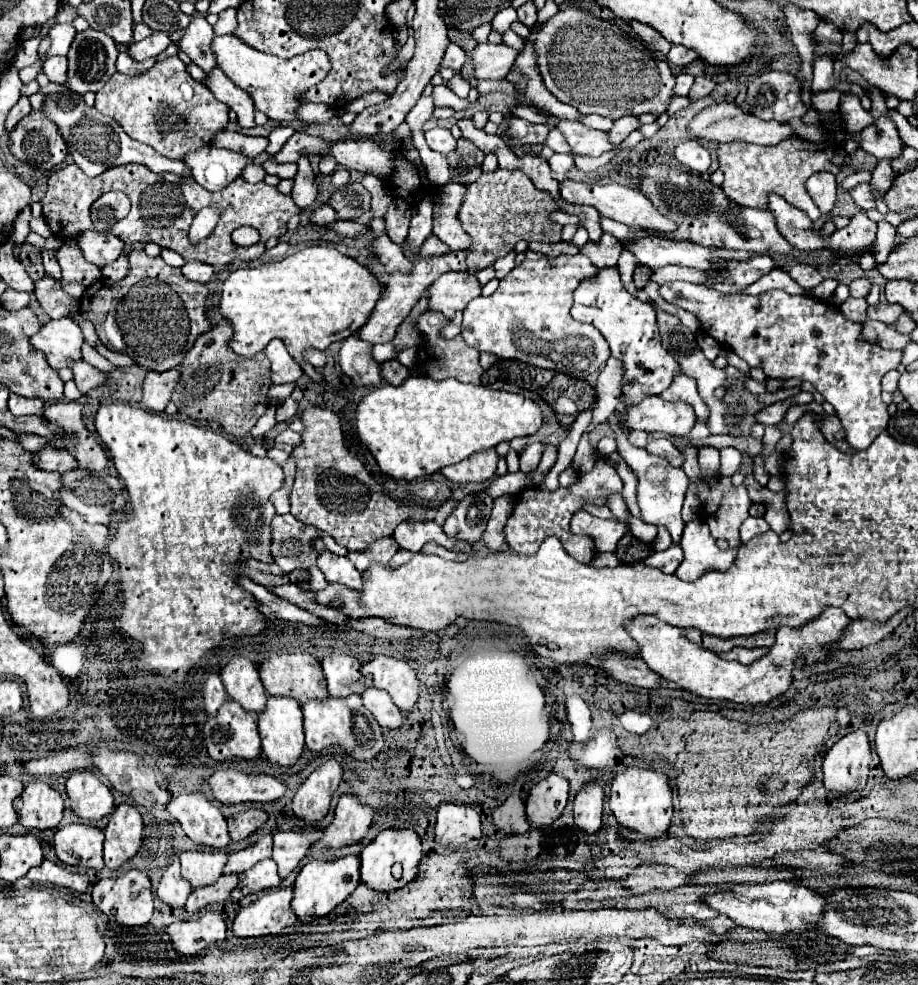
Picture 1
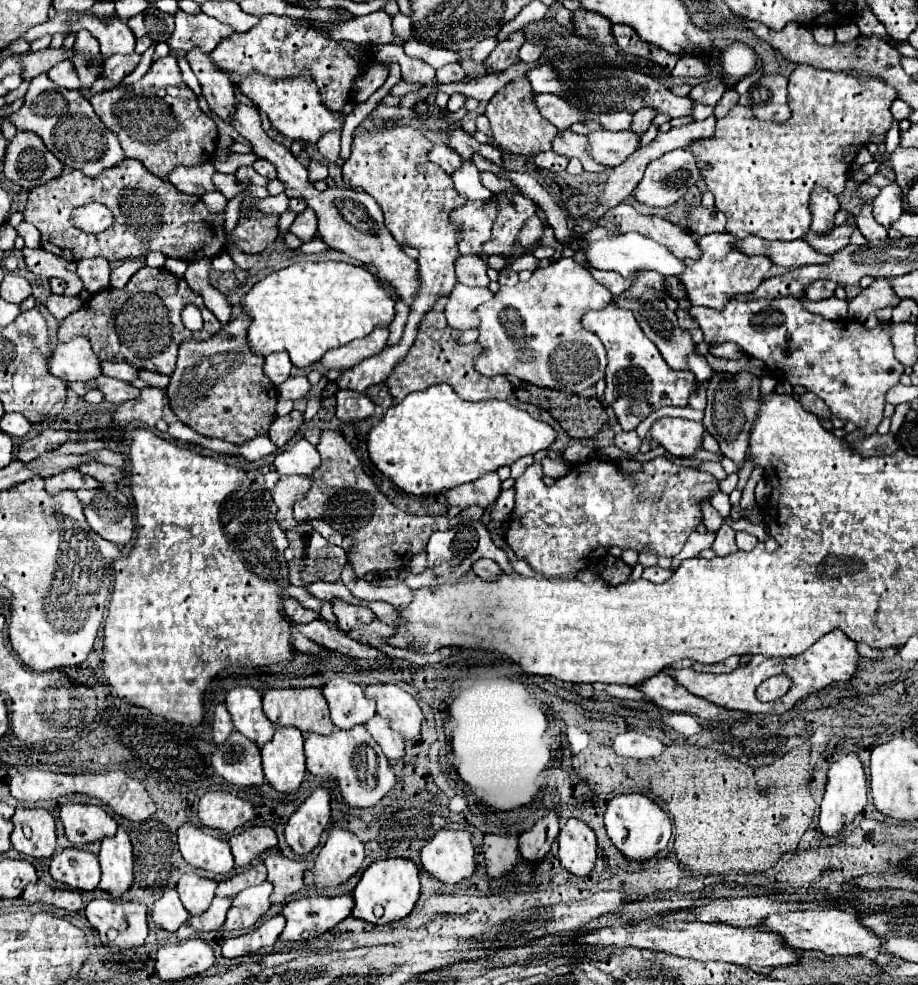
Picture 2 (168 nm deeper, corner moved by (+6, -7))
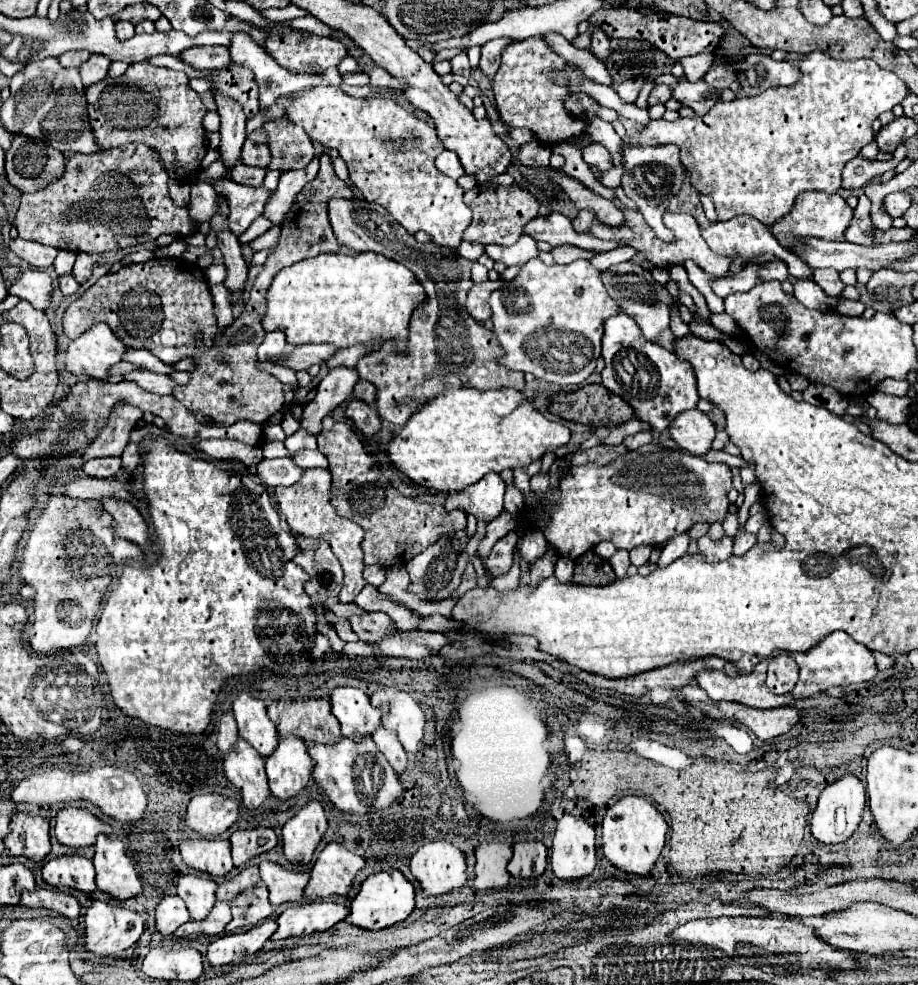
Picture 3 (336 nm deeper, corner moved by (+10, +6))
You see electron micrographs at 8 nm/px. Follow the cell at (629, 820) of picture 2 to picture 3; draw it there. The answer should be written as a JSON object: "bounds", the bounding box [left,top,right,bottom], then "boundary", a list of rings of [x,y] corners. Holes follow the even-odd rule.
{"bounds":[601,796,667,876],"boundary":[[[627,796],[615,802],[603,820],[603,836],[601,836],[601,848],[605,858],[619,870],[635,876],[649,876],[653,870],[667,834],[667,822],[661,816],[661,812],[645,798]]]}

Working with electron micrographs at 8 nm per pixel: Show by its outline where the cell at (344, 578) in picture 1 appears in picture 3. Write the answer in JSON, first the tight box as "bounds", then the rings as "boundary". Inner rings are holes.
{"bounds":[349,612,399,644],"boundary":[[[365,612],[363,616],[349,618],[349,622],[351,622],[355,634],[359,636],[359,640],[363,640],[367,644],[377,644],[383,638],[399,632],[395,628],[393,620],[387,614],[381,614],[381,612]]]}

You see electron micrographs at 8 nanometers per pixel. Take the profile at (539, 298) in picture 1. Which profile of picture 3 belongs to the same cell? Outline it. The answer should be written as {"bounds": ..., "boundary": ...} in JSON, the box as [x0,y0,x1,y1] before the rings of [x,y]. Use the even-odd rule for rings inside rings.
{"bounds":[489,258,621,386],"boundary":[[[539,258],[529,260],[511,282],[491,294],[489,304],[493,310],[493,332],[497,334],[505,350],[505,356],[499,362],[511,370],[531,372],[535,378],[553,384],[583,386],[587,378],[595,372],[595,362],[601,356],[605,320],[621,312],[617,302],[607,294],[599,276],[601,272],[593,268],[589,260],[575,260],[567,266],[545,266]]]}

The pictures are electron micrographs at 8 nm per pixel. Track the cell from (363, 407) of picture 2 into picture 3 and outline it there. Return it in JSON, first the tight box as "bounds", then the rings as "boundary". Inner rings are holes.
{"bounds":[345,398,381,436],"boundary":[[[355,398],[349,400],[345,416],[349,420],[353,420],[355,426],[365,436],[375,436],[381,430],[381,418],[379,418],[379,414],[371,406],[367,406],[365,402],[361,402],[361,400],[355,400]]]}

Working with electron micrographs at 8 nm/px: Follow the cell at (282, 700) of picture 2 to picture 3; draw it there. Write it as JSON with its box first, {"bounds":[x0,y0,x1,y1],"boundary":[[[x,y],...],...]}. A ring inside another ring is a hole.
{"bounds":[267,700,341,744],"boundary":[[[275,700],[267,712],[281,736],[293,734],[311,744],[333,744],[341,738],[339,722],[327,700]]]}

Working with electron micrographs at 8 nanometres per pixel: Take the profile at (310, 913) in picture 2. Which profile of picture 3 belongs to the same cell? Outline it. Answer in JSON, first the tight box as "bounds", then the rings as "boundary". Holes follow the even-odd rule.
{"bounds":[271,902,349,940],"boundary":[[[311,902],[289,906],[277,918],[277,932],[271,940],[283,940],[293,936],[307,936],[313,932],[331,930],[337,922],[349,916],[349,908],[341,902]]]}

